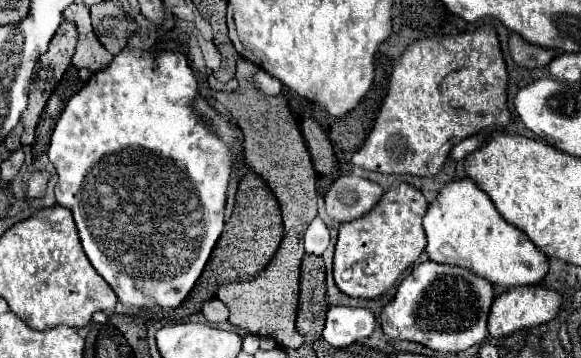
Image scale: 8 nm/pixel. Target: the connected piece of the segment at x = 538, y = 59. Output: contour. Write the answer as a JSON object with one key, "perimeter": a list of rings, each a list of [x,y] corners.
{"perimeter":[[[510,32],[508,48],[510,48],[512,60],[522,68],[542,68],[542,66],[550,64],[550,60],[556,56],[554,50],[534,46],[534,44],[526,42],[522,36],[518,36],[516,32]]]}

